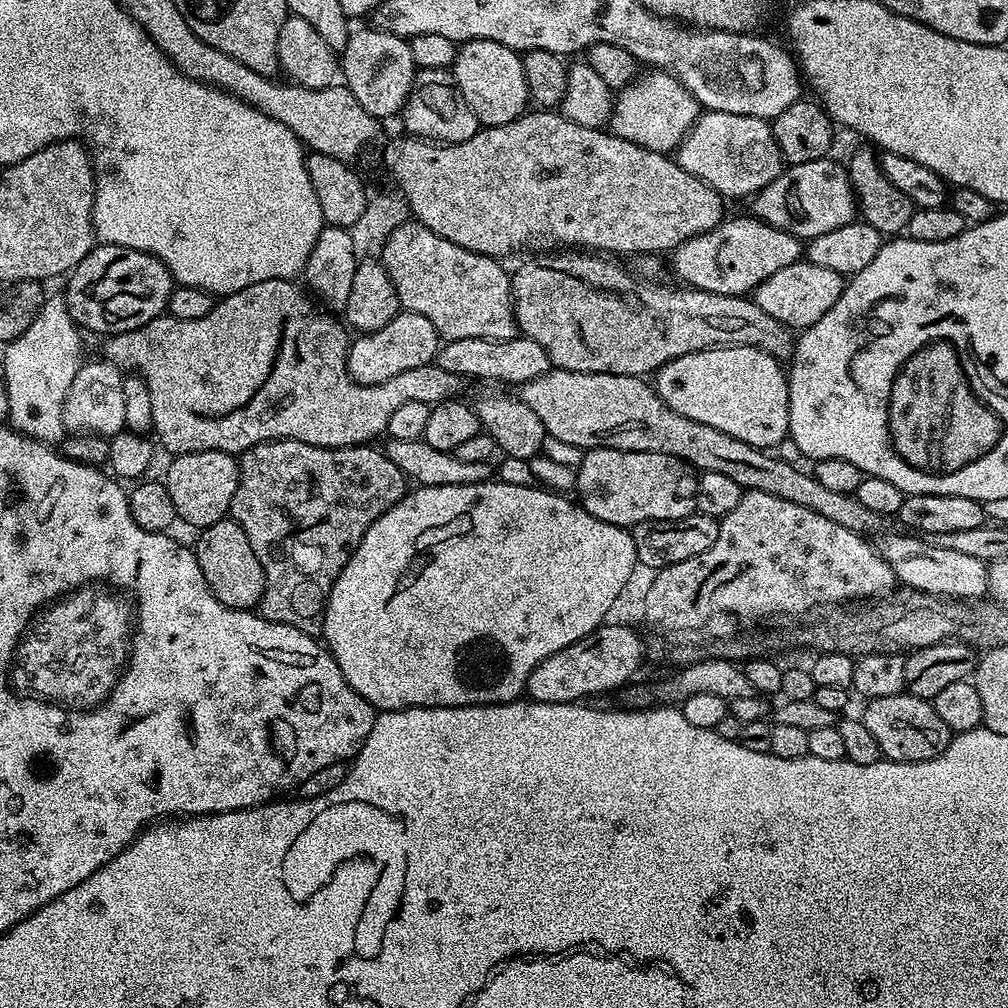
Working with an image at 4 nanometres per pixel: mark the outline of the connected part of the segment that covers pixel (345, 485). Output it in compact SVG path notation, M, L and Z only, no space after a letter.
M271 440L239 453L238 463L240 477L230 516L246 530L250 550L254 550L258 562L262 562L265 586L264 597L258 605L259 615L276 624L294 626L294 630L302 630L308 636L319 637L324 627L324 608L338 574L369 526L405 496L406 477L376 446L323 448L297 440Z

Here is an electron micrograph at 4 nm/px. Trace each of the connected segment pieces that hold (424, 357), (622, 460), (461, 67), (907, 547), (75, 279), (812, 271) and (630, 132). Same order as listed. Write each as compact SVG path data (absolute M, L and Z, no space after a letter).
M401 311L382 330L357 335L348 345L348 373L360 384L381 384L414 366L433 363L437 359L442 337L430 318Z
M590 448L575 474L574 492L580 507L602 522L635 526L647 520L686 518L696 512L696 476L683 460L670 454Z
M463 41L456 49L456 61L450 71L462 98L466 98L466 106L470 106L477 121L485 128L514 122L514 118L524 115L529 107L528 83L521 53L510 46L502 46L502 42Z
M900 532L881 535L878 547L901 585L953 600L978 599L987 593L988 564L985 561L962 554L959 550L946 550L919 535Z
M97 243L90 250L90 254L86 254L86 258L82 258L82 262L78 262L78 266L72 269L67 280L68 289L62 293L62 299L68 306L70 318L75 322L77 328L85 333L104 332L105 337L141 328L149 324L151 320L155 320L167 309L168 299L174 287L170 270L158 257L126 246L101 243Z
M801 258L794 262L794 266L785 266L759 284L754 299L758 306L762 306L762 310L766 310L766 314L778 318L778 322L787 328L803 330L814 326L814 322L818 322L818 318L822 318L822 314L826 314L826 310L838 302L845 283L845 277L834 270L826 270L826 266L814 266L807 258Z
M648 70L644 76L637 75L631 84L625 85L615 93L612 105L610 131L614 136L621 136L643 148L655 152L671 153L679 148L685 134L696 123L702 109L691 94L663 70Z

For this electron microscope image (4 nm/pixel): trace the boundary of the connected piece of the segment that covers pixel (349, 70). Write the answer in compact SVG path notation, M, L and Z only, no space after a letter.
M375 26L360 28L357 32L355 29L349 35L344 51L339 53L338 68L350 94L362 102L362 110L377 118L403 113L418 71L408 40Z

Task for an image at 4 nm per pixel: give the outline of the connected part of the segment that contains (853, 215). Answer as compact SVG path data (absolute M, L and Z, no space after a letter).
M832 158L802 162L801 164L788 164L761 192L751 197L751 215L756 219L766 222L775 228L786 230L801 240L807 242L818 238L818 234L826 234L830 230L838 230L838 226L846 226L857 219L856 196L852 192L852 183L848 181L848 169L843 163L835 164Z

